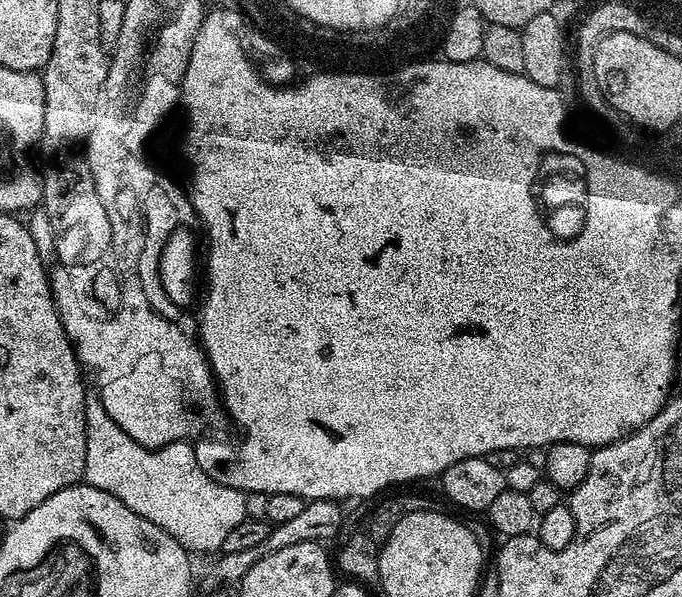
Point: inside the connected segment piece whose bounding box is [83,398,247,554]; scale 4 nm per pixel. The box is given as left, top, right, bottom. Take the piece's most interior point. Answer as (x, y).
(165, 485)

